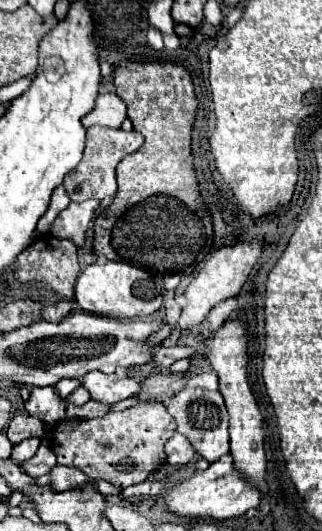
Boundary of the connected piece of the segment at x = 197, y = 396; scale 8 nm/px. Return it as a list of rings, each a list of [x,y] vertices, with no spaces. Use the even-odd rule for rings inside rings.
[[[183,389],[181,393],[177,393],[171,403],[167,405],[167,411],[175,417],[177,421],[177,431],[181,431],[193,445],[193,449],[205,457],[209,463],[217,461],[219,457],[230,453],[229,431],[227,431],[227,409],[223,403],[223,397],[219,391],[209,391],[209,389]]]

